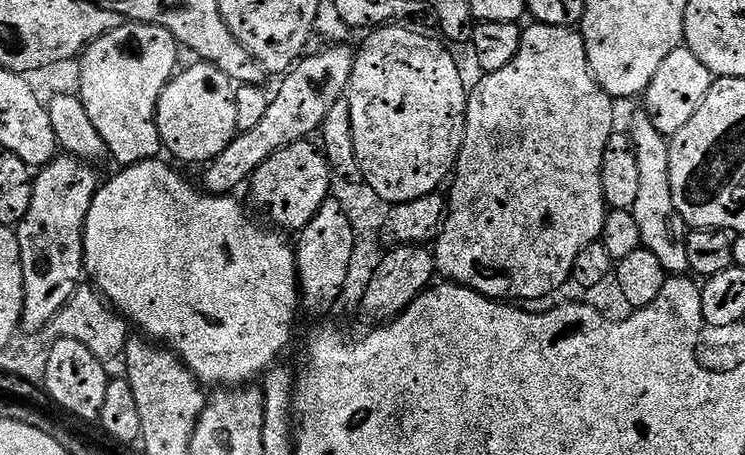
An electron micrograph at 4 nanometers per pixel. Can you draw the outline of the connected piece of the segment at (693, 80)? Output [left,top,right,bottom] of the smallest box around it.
[642,46,713,138]

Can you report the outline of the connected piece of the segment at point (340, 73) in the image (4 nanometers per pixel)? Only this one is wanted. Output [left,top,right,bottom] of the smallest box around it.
[203,44,354,194]

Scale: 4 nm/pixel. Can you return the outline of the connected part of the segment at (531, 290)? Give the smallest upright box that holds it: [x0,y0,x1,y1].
[434,23,617,302]

